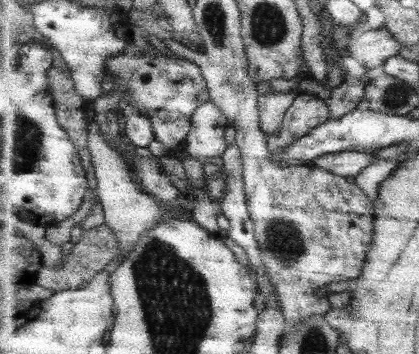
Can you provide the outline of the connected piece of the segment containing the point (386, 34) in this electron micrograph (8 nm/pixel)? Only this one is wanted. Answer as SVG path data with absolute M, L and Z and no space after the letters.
M383 27L377 30L355 29L349 35L348 53L368 69L381 67L390 58L403 50L393 34Z

